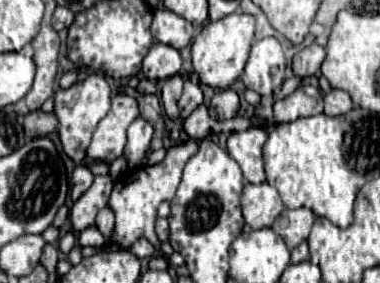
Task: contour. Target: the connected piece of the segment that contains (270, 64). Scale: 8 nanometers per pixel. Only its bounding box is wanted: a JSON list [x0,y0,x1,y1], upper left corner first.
[242,37,286,117]

